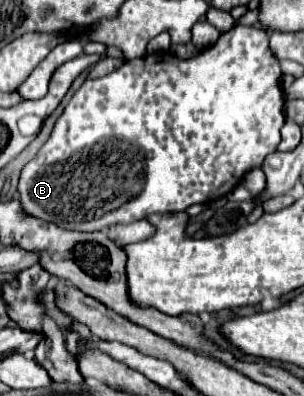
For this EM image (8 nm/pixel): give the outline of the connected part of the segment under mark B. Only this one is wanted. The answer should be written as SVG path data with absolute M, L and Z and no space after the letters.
M235 24L229 32L223 32L221 38L201 50L197 56L191 58L179 58L173 52L159 52L159 54L147 54L143 58L127 60L119 70L95 78L95 80L85 80L83 86L73 94L69 100L65 112L61 118L55 122L55 128L49 136L49 140L43 144L43 148L37 152L37 156L25 164L19 176L17 184L17 198L23 206L25 214L31 214L33 218L53 222L57 226L63 226L65 230L79 230L79 232L93 232L93 230L105 230L113 224L129 224L141 218L147 218L151 214L167 214L167 212L181 212L191 204L205 204L209 200L217 200L225 194L229 194L241 180L243 176L259 168L265 160L267 154L277 150L277 144L281 142L279 130L285 124L283 118L283 106L285 106L285 96L281 88L281 66L279 58L271 54L269 48L269 36L255 28L255 26L243 26Z

